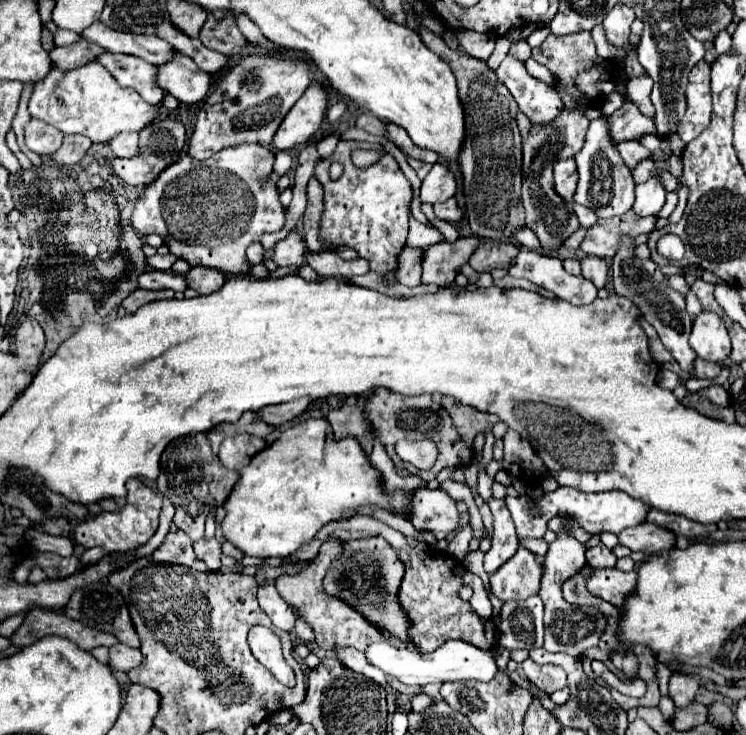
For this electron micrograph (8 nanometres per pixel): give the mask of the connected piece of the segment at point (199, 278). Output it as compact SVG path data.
M196 266L196 268L190 268L186 272L188 288L196 290L198 294L214 294L214 292L218 292L224 286L224 280L226 280L226 276L222 272L206 270L204 266Z

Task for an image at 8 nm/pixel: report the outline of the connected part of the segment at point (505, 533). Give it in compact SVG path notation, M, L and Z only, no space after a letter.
M490 498L488 506L494 516L494 532L492 532L492 548L484 556L484 568L488 574L494 574L520 546L516 532L514 532L514 522L510 518L510 512L506 510L504 500Z

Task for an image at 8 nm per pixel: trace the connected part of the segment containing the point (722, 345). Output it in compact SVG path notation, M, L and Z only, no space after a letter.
M700 312L690 334L692 350L708 362L726 362L730 356L730 336L724 320L714 312Z

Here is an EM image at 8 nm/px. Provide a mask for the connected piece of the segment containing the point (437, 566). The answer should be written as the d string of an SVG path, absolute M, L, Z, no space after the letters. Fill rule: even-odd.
M406 536L408 546L412 552L398 552L398 558L404 562L406 572L398 588L398 602L402 610L406 612L410 620L408 628L408 638L410 642L422 652L434 652L440 648L444 642L458 638L466 640L474 646L484 646L490 648L496 640L494 630L486 630L484 622L480 616L472 610L470 602L460 598L460 588L464 586L464 566L460 560L448 556L448 554L438 554L438 552L416 552L416 540L412 536Z

